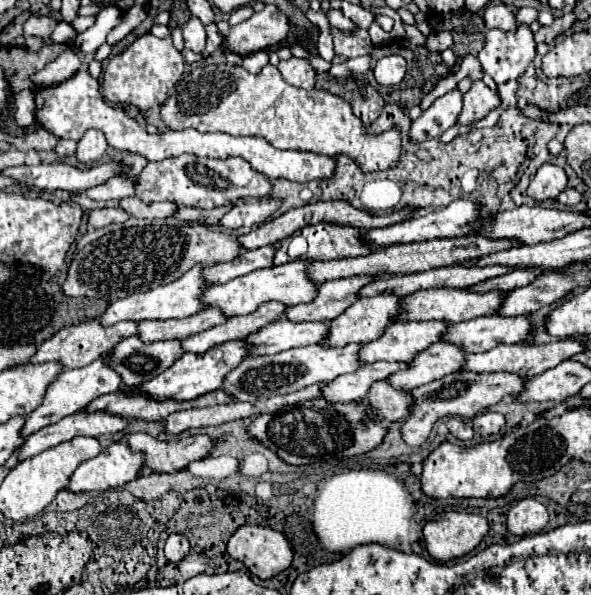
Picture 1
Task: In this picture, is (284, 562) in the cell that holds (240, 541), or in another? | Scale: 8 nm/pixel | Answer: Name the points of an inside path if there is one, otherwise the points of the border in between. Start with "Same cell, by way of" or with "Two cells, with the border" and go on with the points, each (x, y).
Same cell, by way of (281, 563)

